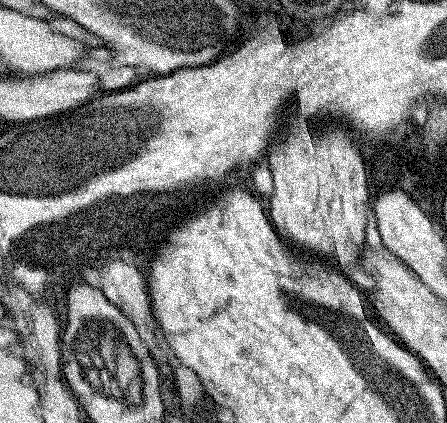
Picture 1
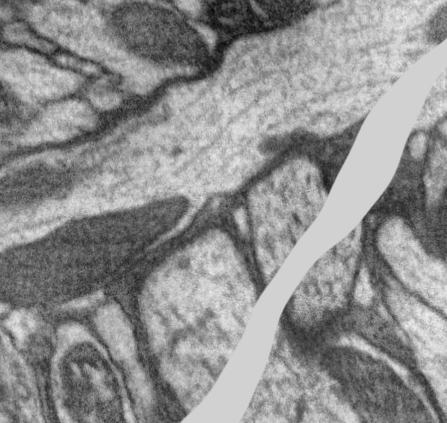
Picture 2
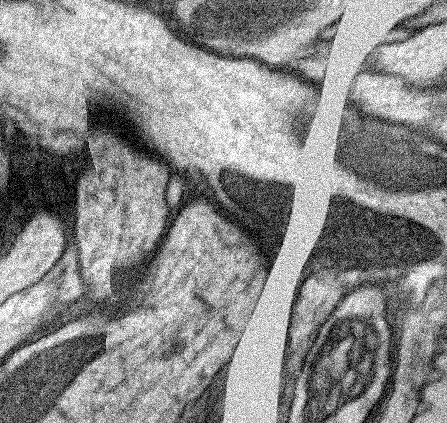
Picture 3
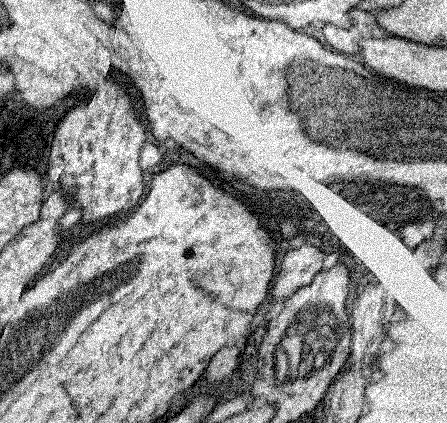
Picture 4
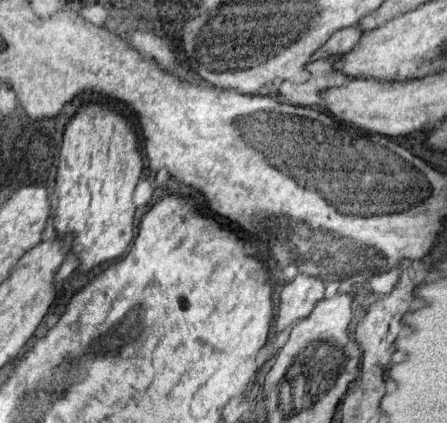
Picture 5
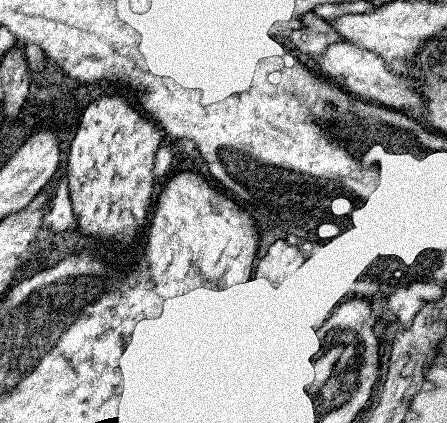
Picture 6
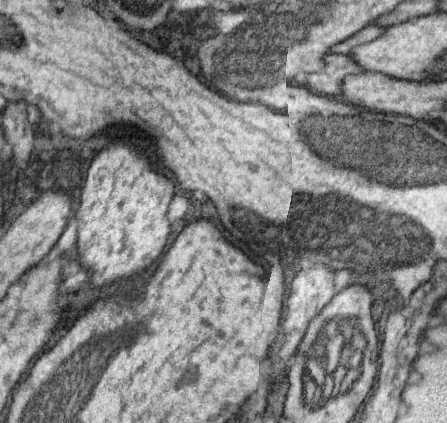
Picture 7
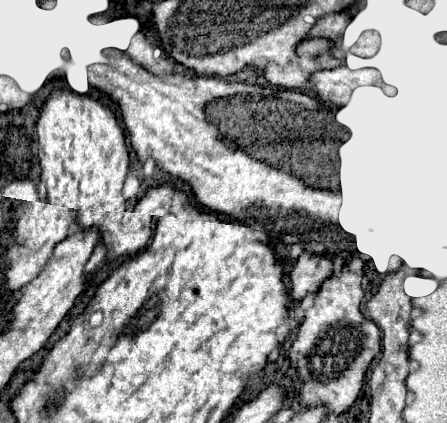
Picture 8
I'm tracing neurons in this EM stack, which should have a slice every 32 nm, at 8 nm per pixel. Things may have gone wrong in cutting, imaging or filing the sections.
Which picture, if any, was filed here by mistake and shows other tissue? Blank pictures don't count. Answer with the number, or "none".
none

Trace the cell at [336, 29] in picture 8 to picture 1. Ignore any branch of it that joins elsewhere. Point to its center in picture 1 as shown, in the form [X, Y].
[64, 26]

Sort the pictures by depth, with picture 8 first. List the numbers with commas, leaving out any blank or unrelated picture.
8, 5, 4, 1, 7, 3, 6, 2

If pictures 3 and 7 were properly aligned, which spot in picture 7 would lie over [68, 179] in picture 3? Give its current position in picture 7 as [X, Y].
[83, 166]

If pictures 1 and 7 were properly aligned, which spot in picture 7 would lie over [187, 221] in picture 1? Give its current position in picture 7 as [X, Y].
[247, 251]

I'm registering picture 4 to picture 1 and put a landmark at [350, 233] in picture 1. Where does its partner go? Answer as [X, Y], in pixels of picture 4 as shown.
[73, 182]

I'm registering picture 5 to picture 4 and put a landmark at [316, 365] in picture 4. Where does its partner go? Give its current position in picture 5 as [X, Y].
[321, 394]

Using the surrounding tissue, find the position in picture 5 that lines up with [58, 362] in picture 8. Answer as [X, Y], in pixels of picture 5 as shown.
[38, 367]

